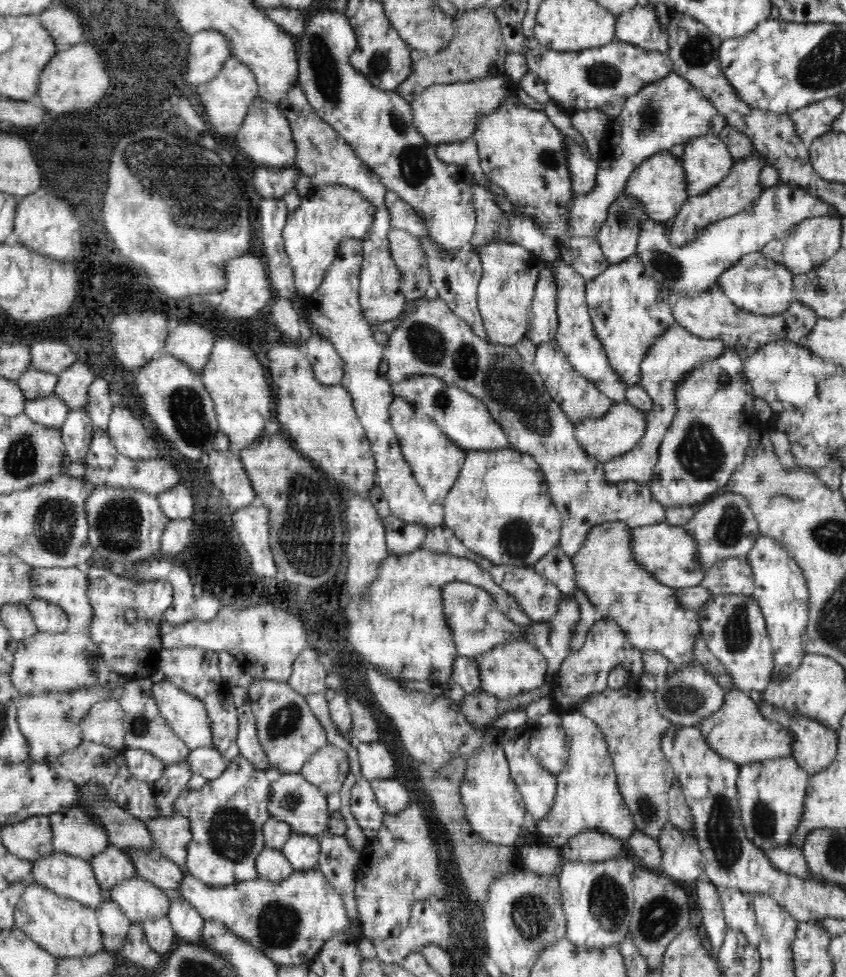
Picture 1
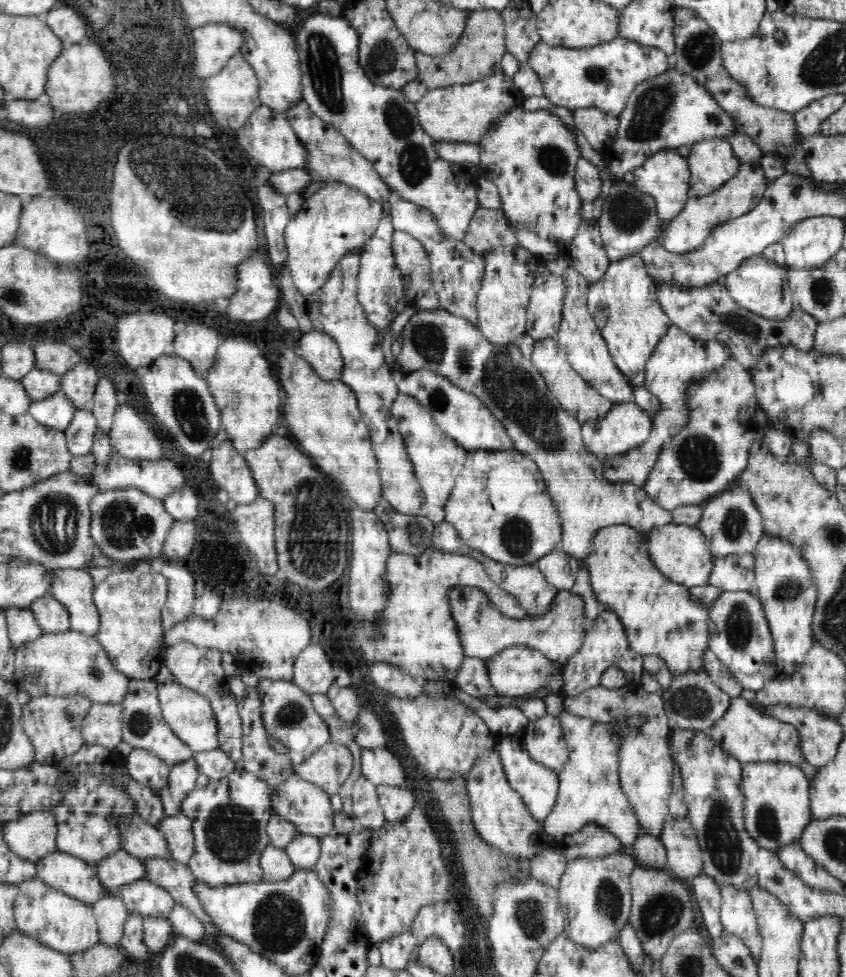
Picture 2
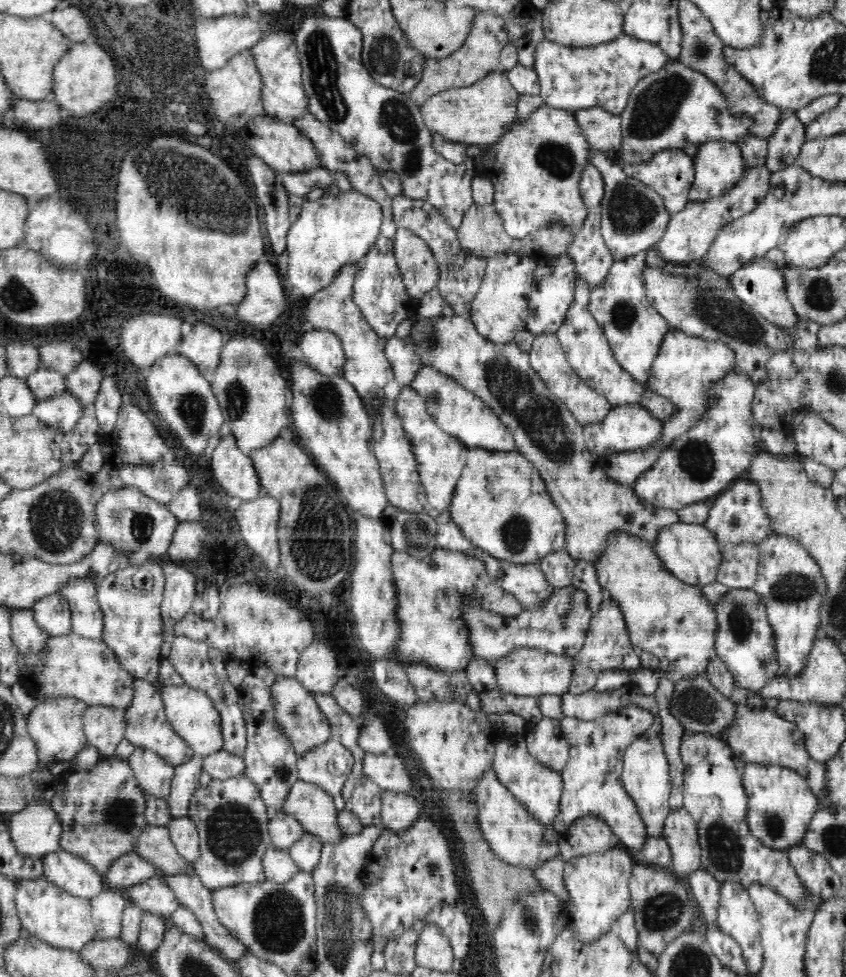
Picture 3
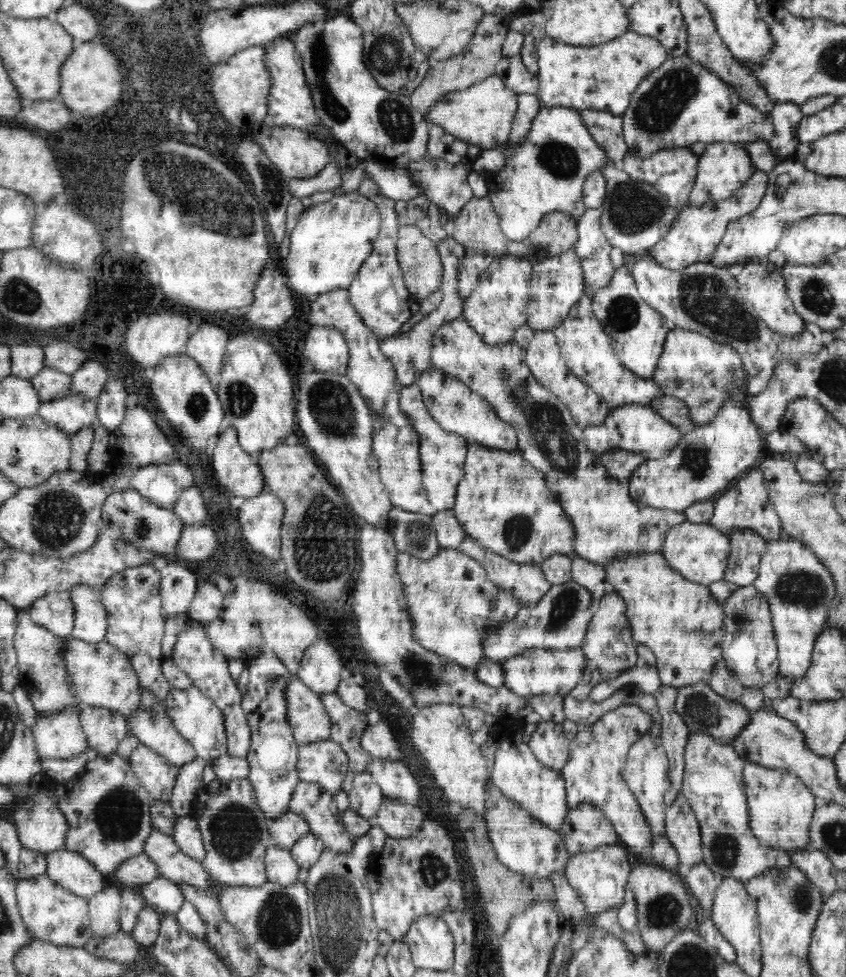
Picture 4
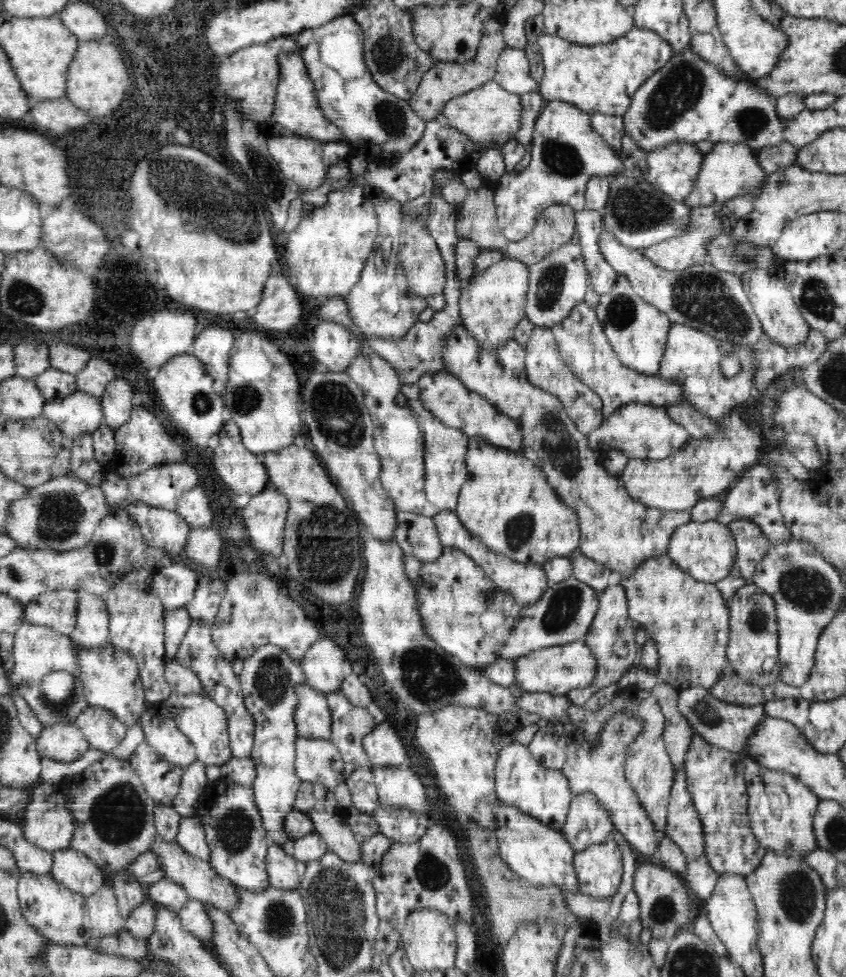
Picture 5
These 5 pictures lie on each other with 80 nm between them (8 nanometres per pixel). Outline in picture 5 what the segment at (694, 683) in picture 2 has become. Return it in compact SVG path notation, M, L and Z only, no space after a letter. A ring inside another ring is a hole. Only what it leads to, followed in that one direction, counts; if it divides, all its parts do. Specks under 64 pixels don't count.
M702 687L679 690L677 702L680 713L690 721L694 731L704 741L714 747L744 756L750 746L750 736L754 736L758 725L762 724L762 720L767 717L763 705L742 707L726 704Z

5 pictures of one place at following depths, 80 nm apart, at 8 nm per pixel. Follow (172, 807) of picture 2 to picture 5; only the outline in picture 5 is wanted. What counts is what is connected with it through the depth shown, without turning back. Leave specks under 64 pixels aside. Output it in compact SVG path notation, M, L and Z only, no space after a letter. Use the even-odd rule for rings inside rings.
M196 760L183 770L182 786L172 806L183 817L196 816L198 804L210 785L206 767L203 762Z

